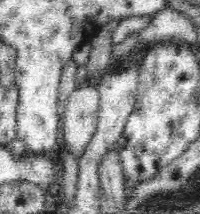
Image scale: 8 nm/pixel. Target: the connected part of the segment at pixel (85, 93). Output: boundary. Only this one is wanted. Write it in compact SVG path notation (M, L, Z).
M86 84L83 88L76 87L67 98L60 144L66 146L77 159L83 156L89 140L97 130L99 103L97 86L91 84Z

